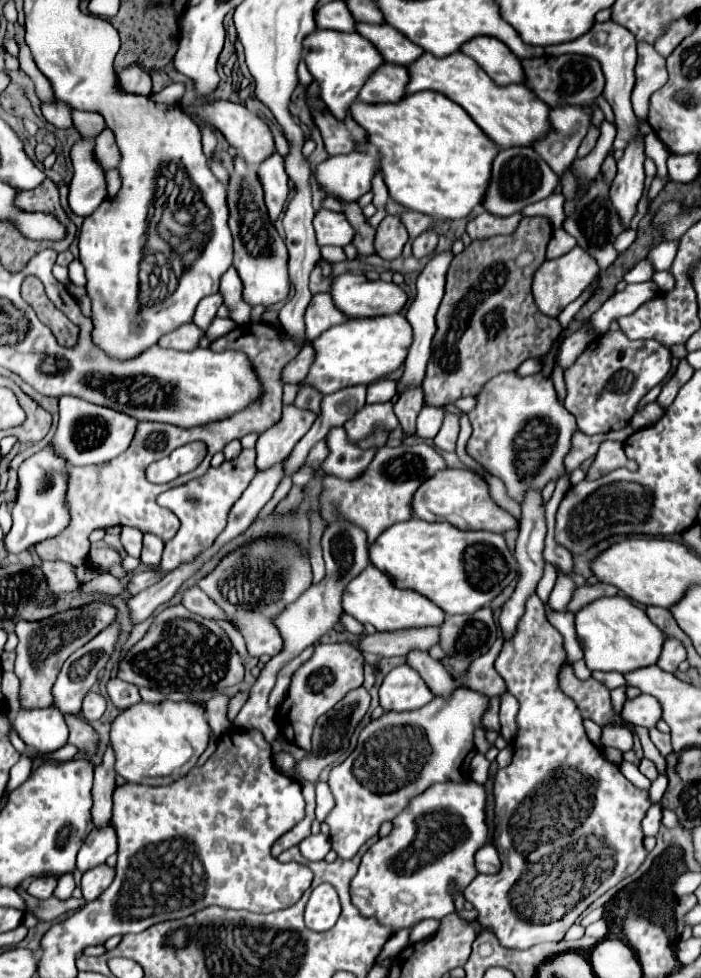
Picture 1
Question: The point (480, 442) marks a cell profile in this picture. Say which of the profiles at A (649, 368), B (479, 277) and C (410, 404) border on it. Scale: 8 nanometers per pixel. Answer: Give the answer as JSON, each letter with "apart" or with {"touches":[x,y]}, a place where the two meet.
{"A":{"touches":[571,414]},"B":{"touches":[493,377]},"C":"apart"}

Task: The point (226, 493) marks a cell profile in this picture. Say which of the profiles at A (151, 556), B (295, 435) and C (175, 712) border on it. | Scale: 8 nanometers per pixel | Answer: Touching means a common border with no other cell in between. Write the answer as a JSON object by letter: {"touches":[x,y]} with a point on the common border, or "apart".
{"A":{"touches":[161,555]},"B":{"touches":[255,460]},"C":"apart"}

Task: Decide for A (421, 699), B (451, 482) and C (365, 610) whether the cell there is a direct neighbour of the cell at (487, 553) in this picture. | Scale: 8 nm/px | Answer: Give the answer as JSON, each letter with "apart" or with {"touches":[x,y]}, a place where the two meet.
{"A":"apart","B":{"touches":[456,526]},"C":{"touches":[409,588]}}

